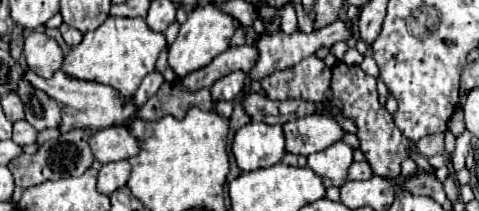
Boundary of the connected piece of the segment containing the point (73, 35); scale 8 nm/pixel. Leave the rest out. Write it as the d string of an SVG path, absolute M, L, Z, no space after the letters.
M62 24L62 26L60 26L60 32L62 32L64 42L66 42L70 48L76 46L76 44L80 44L80 40L82 40L82 32L78 32L76 28L70 28L68 24Z

